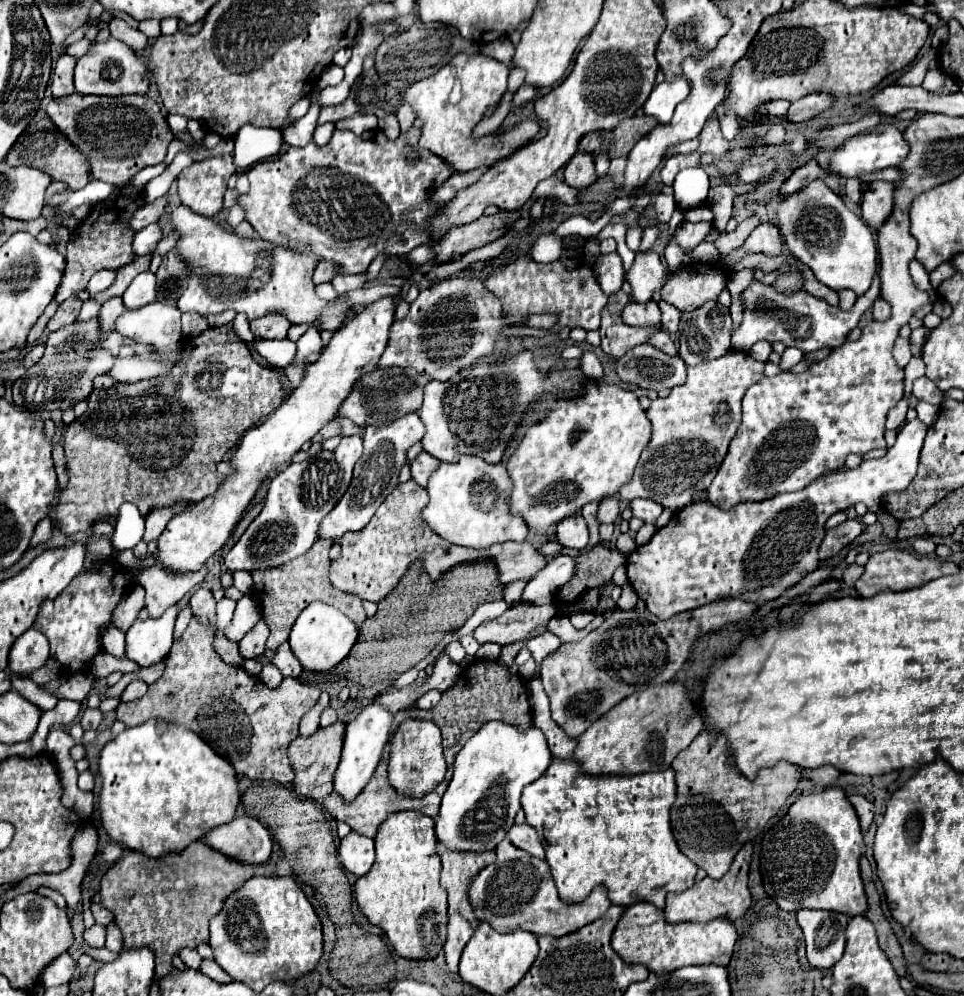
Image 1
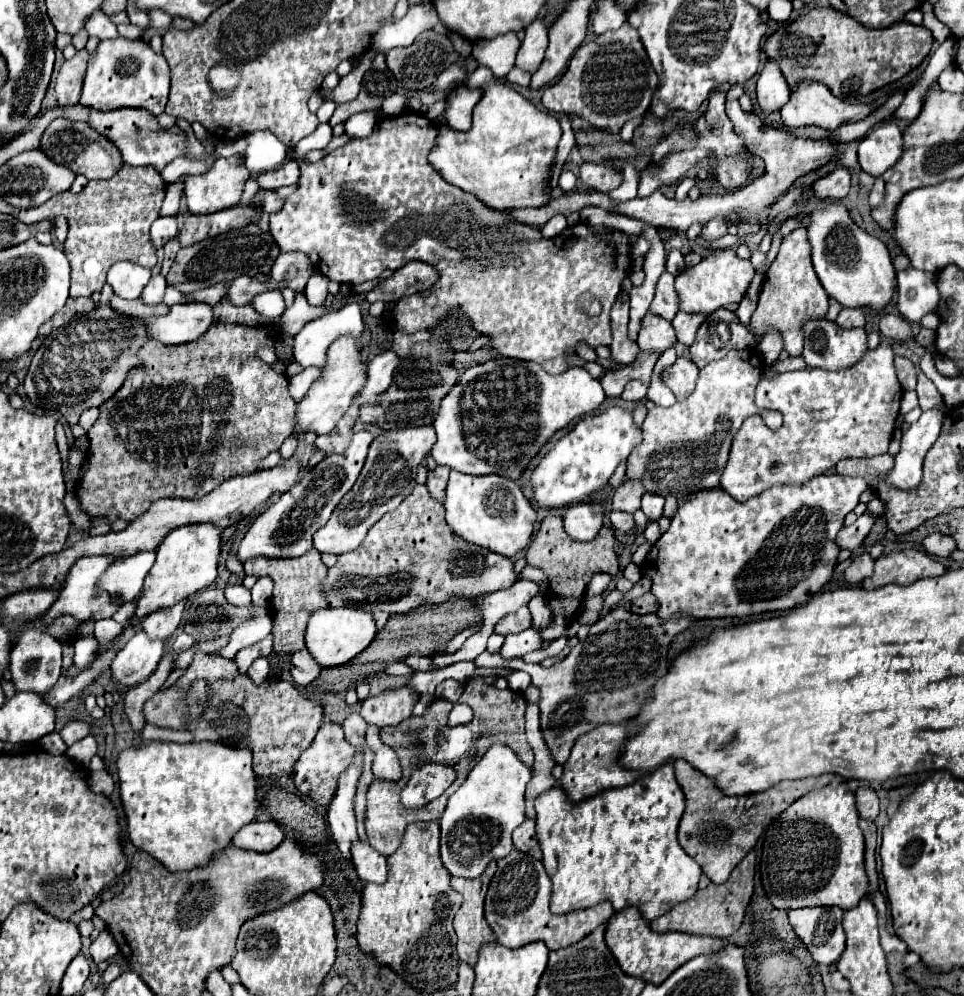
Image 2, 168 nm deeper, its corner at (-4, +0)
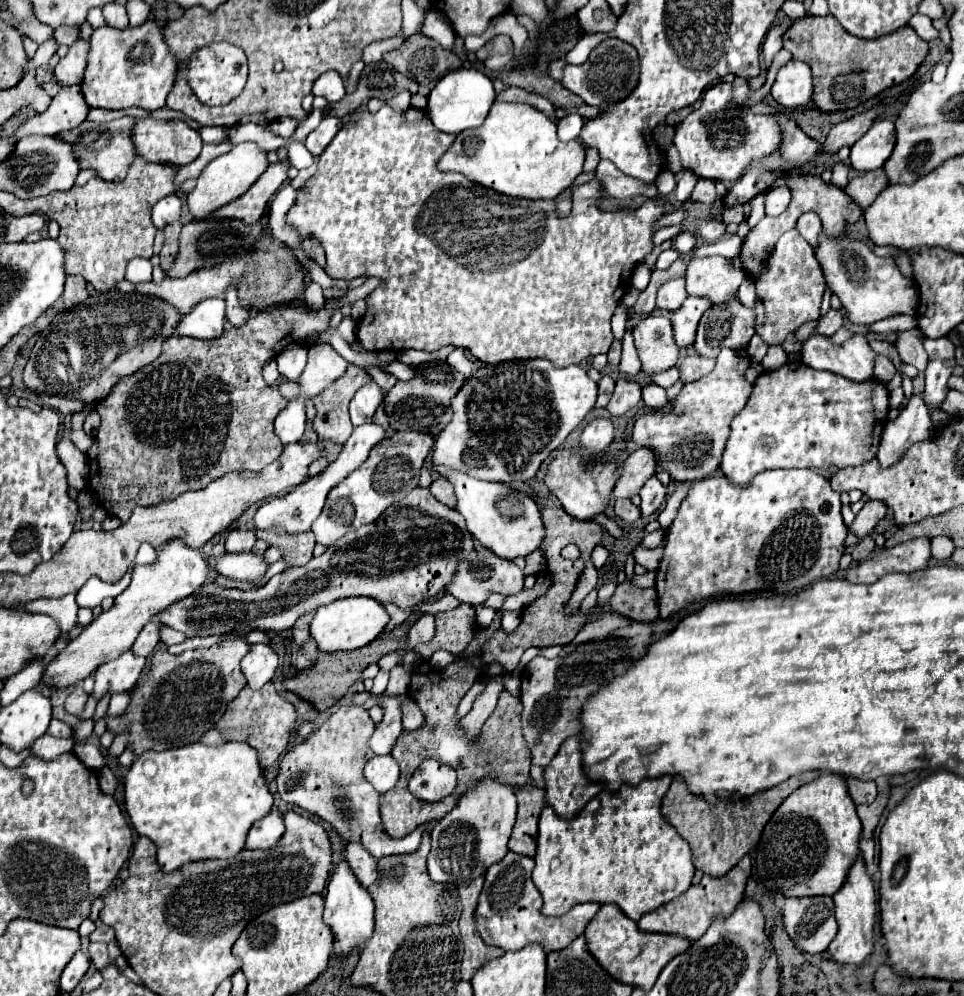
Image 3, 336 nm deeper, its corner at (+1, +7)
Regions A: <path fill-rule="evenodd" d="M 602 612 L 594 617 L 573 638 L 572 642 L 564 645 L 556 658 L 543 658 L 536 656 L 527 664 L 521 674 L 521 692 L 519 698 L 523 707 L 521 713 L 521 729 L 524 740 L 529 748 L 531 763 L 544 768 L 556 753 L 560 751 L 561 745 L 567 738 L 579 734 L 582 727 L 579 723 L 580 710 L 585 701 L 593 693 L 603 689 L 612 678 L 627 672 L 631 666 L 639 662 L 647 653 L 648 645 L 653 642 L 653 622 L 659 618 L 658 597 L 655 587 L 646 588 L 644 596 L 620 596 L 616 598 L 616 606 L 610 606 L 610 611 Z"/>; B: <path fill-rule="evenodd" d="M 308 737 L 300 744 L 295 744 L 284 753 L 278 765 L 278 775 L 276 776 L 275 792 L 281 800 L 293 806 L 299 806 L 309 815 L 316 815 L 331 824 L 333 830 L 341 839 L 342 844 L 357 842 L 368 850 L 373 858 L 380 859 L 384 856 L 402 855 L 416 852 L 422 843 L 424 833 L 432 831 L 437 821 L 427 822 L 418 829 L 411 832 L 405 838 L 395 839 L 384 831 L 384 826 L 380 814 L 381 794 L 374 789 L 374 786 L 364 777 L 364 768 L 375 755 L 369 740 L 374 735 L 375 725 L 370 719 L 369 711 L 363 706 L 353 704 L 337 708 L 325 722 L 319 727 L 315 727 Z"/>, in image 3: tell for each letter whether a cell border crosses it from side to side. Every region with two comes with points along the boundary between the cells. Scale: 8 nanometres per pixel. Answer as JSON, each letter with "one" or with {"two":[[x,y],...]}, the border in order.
{"A":{"two":[[614,613],[619,612],[625,617],[651,623]]},"B":"one"}

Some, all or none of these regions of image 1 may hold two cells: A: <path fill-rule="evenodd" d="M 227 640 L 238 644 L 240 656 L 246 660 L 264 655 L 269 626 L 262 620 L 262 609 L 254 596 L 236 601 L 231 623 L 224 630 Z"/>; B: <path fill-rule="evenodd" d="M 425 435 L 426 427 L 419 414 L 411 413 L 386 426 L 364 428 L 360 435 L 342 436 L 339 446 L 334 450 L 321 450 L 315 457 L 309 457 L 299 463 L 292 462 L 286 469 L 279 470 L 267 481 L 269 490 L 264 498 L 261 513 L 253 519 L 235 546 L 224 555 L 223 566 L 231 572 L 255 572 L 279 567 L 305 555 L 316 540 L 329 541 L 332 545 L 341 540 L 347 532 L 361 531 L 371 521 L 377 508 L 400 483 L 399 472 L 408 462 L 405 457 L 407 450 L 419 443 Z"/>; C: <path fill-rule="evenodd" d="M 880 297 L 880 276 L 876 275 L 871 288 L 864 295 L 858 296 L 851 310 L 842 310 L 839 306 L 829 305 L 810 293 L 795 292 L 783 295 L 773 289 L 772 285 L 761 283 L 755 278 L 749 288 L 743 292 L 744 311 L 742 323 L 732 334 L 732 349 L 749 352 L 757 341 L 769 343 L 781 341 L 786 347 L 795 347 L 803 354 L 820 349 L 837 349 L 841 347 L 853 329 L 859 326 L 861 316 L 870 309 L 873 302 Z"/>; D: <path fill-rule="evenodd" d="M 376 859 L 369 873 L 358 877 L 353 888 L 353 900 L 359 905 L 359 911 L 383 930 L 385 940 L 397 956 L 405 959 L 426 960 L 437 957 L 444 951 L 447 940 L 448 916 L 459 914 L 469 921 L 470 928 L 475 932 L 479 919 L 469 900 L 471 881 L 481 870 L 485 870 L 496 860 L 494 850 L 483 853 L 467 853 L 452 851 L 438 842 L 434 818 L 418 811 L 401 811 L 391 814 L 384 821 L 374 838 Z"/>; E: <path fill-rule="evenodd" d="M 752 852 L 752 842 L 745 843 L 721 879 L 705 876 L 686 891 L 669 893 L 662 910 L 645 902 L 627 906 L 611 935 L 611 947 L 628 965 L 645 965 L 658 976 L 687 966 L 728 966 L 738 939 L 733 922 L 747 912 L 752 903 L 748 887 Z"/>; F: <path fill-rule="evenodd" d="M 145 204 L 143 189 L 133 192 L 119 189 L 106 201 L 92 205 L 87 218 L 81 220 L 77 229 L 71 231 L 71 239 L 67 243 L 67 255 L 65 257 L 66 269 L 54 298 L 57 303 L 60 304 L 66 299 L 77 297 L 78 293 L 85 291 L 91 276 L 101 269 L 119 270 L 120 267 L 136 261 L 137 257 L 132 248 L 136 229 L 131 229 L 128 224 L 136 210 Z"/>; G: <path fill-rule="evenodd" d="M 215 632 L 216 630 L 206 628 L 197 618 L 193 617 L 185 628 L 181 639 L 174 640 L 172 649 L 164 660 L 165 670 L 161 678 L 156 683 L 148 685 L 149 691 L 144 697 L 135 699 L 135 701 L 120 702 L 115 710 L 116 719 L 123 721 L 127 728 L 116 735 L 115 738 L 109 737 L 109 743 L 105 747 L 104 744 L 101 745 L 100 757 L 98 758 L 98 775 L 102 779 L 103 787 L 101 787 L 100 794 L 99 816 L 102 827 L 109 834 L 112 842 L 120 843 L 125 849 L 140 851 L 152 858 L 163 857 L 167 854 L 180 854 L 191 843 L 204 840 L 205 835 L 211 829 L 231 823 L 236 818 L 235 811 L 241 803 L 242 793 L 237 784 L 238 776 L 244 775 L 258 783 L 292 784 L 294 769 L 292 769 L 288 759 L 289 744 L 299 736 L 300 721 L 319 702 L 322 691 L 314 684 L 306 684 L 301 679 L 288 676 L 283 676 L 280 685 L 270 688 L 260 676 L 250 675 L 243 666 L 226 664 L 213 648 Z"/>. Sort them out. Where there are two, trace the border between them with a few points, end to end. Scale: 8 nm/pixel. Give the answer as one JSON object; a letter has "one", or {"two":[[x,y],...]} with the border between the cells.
{"A":{"two":[[261,619],[238,641],[238,644]]},"B":{"two":[[362,434],[363,450],[353,466],[350,482],[346,491],[318,524],[318,539]]},"C":"one","D":{"two":[[438,842],[436,848],[441,861],[439,883],[447,894],[448,915]]},"E":{"two":[[662,909],[663,917],[672,923],[706,922],[715,918],[724,918],[732,922]]},"F":"one","G":{"two":[[127,727],[138,725],[149,718],[182,724],[220,756],[226,758],[238,775]]}}

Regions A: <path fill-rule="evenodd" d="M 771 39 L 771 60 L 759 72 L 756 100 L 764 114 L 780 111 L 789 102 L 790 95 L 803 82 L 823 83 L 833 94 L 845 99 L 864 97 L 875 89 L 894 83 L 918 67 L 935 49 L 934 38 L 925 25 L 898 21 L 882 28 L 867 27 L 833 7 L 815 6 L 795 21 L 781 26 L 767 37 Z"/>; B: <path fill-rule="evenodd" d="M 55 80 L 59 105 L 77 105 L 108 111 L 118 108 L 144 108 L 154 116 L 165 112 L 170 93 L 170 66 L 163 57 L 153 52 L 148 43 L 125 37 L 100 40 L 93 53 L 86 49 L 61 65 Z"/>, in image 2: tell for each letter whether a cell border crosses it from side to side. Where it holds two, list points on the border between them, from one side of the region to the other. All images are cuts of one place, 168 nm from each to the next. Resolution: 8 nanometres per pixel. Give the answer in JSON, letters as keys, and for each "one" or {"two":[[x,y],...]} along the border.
{"A":{"two":[[770,60],[778,67],[791,92]]},"B":{"two":[[90,54],[82,78],[79,102]]}}

